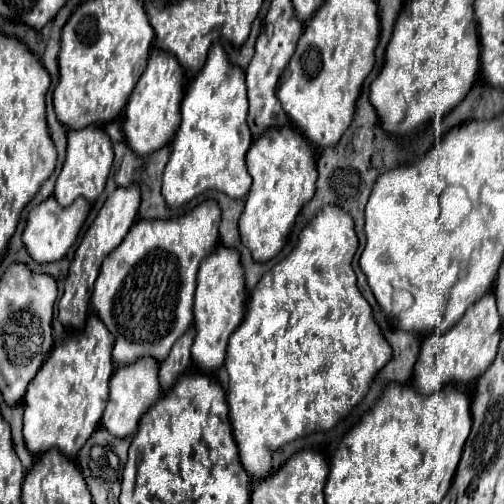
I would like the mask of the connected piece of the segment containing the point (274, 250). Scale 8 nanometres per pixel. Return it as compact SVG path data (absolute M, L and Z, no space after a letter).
M284 126L278 130L268 130L252 144L246 154L246 168L252 176L252 186L240 216L240 238L256 262L268 262L282 250L300 208L316 192L318 172L314 152L298 130Z

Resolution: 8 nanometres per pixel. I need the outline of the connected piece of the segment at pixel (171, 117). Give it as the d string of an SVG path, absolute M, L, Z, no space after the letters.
M154 50L150 54L150 62L142 74L142 78L136 82L130 102L124 110L124 122L122 122L122 134L128 144L128 148L138 156L148 156L162 146L166 146L180 122L180 102L184 96L184 70L178 66L176 58L170 58L170 54L162 54L162 50Z

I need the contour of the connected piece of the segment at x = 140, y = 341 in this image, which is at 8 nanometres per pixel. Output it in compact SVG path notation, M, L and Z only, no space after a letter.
M214 200L198 204L186 216L174 220L138 220L128 230L122 244L106 258L100 276L94 284L90 304L100 320L106 324L114 340L112 358L116 364L132 364L144 356L162 362L172 344L192 326L192 296L196 288L196 272L202 258L212 252L218 244L220 208Z

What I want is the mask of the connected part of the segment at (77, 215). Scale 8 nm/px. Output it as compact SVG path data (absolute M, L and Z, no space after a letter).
M50 196L48 200L44 200L42 204L38 204L30 214L28 214L28 222L26 222L26 228L24 228L24 234L22 234L22 240L26 244L26 250L28 254L38 262L38 264L50 264L50 262L56 262L60 260L68 250L70 246L76 242L76 236L88 216L88 208L90 204L82 198L78 198L72 206L68 208L62 208L54 196Z

